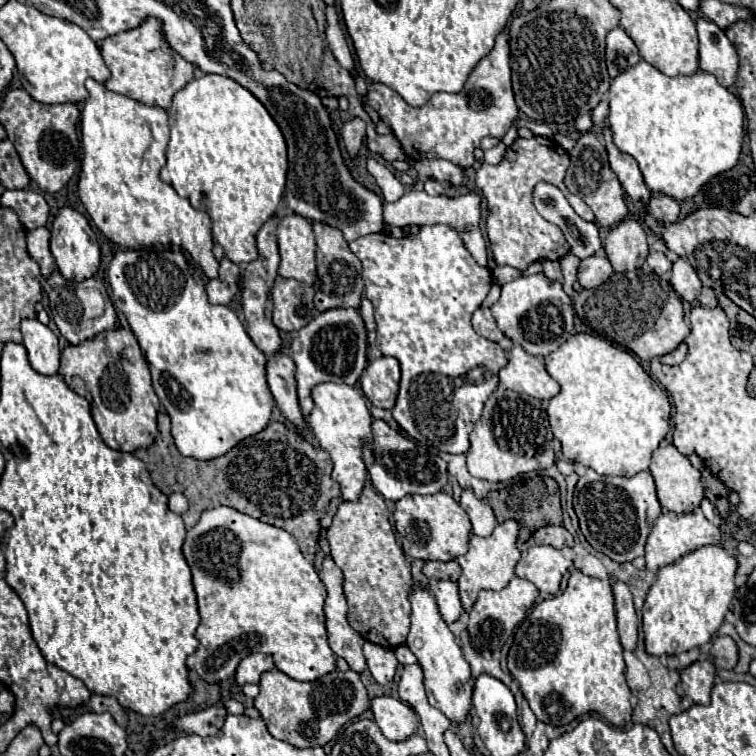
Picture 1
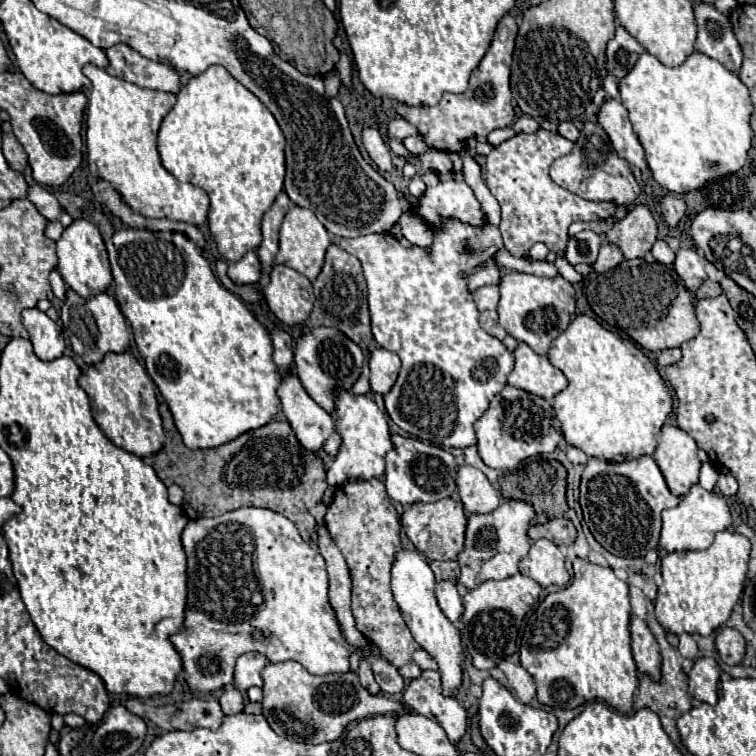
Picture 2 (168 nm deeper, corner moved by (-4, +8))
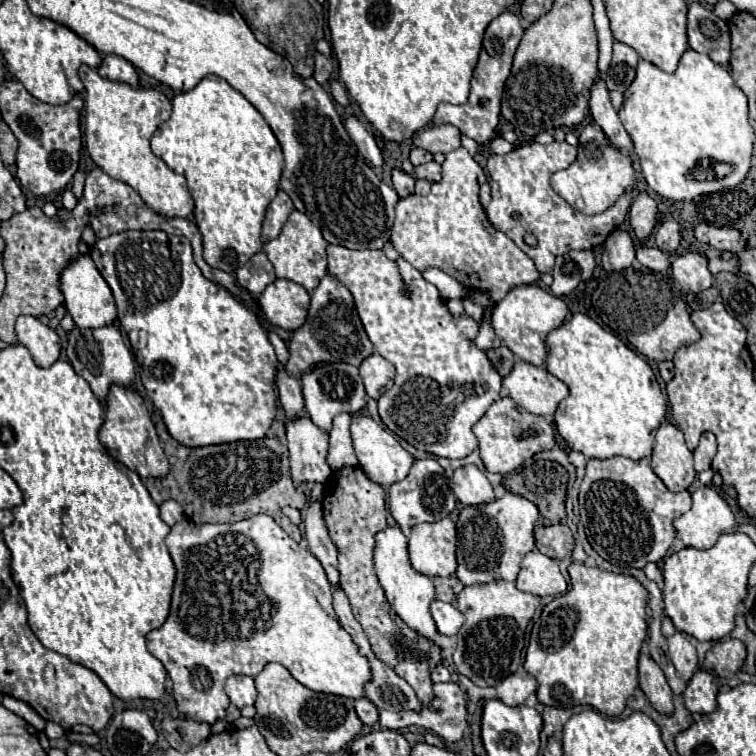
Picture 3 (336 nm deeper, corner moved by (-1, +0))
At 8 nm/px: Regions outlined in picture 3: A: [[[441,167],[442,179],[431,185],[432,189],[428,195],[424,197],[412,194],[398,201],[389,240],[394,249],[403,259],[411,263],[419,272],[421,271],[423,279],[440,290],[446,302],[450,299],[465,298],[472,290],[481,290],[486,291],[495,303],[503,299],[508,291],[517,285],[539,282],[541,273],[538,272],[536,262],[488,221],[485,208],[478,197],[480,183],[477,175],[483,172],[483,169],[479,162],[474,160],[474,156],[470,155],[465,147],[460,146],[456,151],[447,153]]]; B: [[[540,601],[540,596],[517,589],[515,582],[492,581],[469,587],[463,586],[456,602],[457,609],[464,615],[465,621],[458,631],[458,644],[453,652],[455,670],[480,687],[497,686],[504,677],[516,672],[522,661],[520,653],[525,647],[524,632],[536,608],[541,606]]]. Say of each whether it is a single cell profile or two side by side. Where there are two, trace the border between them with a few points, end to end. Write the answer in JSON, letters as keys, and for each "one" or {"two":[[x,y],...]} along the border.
{"A":{"two":[[421,272],[427,266],[442,268],[471,290]]},"B":"one"}

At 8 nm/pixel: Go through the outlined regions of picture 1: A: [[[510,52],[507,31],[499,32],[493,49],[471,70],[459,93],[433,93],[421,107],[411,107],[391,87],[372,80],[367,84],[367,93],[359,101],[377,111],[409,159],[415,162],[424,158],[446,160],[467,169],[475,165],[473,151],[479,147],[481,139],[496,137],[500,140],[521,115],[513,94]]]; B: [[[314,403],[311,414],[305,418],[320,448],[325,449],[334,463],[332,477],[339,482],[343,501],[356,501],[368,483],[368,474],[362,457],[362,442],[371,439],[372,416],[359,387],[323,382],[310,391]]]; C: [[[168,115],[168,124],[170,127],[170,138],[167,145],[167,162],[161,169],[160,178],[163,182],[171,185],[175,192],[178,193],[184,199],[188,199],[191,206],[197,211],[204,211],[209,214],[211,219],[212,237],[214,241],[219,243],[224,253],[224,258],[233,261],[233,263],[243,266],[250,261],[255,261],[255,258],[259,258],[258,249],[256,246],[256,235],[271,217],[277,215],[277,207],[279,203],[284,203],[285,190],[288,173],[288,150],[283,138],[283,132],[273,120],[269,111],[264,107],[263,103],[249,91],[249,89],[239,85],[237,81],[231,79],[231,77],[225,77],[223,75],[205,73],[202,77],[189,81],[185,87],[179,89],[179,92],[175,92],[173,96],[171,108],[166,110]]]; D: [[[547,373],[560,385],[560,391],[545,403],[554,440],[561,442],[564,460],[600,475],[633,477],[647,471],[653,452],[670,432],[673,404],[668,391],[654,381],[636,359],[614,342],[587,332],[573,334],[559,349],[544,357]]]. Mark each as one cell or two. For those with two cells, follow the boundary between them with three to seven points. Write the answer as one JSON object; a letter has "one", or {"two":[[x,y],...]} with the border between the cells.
{"A":"one","B":"one","C":"one","D":"one"}

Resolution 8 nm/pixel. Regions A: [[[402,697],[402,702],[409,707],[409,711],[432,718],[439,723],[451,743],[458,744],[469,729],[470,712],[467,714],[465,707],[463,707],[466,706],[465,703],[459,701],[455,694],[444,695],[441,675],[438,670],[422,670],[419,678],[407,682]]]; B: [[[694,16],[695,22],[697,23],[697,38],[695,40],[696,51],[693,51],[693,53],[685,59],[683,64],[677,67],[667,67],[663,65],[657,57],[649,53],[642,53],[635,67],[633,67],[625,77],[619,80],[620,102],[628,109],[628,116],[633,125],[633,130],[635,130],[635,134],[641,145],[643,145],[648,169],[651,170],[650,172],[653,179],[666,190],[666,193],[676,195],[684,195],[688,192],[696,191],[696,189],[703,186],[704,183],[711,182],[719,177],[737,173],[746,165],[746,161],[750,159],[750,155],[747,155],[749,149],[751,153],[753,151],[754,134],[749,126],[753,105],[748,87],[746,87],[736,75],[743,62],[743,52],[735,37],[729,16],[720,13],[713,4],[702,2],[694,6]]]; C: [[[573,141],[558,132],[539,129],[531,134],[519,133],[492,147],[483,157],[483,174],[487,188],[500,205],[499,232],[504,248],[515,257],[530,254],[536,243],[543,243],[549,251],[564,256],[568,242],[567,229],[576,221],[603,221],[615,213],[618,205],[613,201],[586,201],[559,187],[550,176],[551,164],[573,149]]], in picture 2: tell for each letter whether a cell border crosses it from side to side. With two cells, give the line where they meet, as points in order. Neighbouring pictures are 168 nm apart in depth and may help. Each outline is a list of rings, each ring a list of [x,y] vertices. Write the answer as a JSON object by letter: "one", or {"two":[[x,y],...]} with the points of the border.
{"A":"one","B":{"two":[[696,51],[703,52],[718,60],[735,74]]},"C":"one"}

